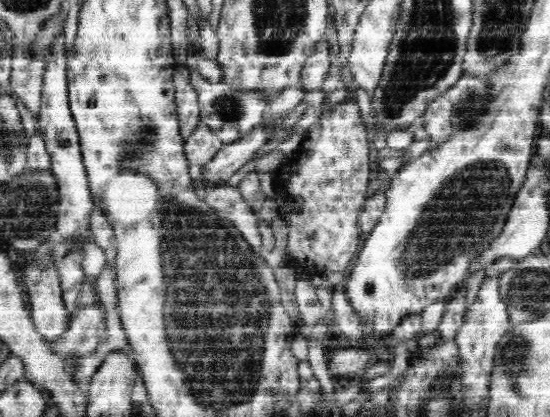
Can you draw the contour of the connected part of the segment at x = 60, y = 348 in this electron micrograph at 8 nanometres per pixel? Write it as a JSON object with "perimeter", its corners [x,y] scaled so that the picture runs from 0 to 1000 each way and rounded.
{"perimeter":[[[156,734],[136,751],[129,784],[113,806],[89,820],[93,844],[118,861],[165,847],[193,803],[187,770],[185,751],[175,736]]]}

